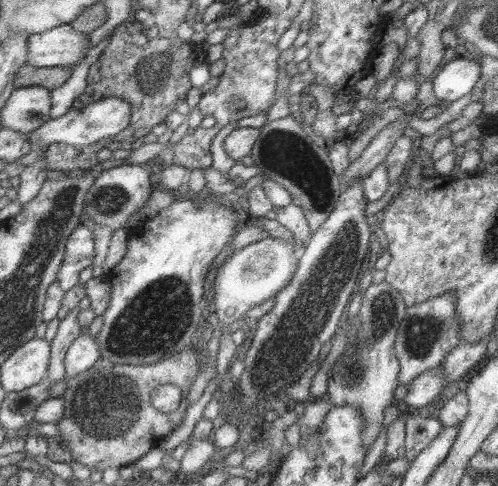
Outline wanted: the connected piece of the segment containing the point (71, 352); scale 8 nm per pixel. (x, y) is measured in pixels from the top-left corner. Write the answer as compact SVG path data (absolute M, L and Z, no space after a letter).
M80 334L67 347L67 352L64 356L64 371L66 378L79 375L86 371L101 357L99 348L95 344L93 337Z

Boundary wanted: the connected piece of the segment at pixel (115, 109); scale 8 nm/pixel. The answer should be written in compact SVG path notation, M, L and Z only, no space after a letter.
M105 96L95 102L85 104L81 108L69 108L63 116L59 118L47 119L39 127L33 129L26 134L34 148L49 146L54 143L61 143L73 146L75 148L83 148L85 146L92 146L95 142L114 136L121 132L128 124L131 116L131 106L117 98L117 96Z

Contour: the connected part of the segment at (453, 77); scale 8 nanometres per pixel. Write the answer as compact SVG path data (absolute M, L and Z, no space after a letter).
M449 55L445 65L432 77L432 90L437 103L449 104L460 96L465 96L480 75L479 62Z

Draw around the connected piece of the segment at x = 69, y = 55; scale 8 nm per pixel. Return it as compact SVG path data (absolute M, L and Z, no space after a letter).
M61 24L27 37L27 64L35 68L67 67L89 50L89 36Z

